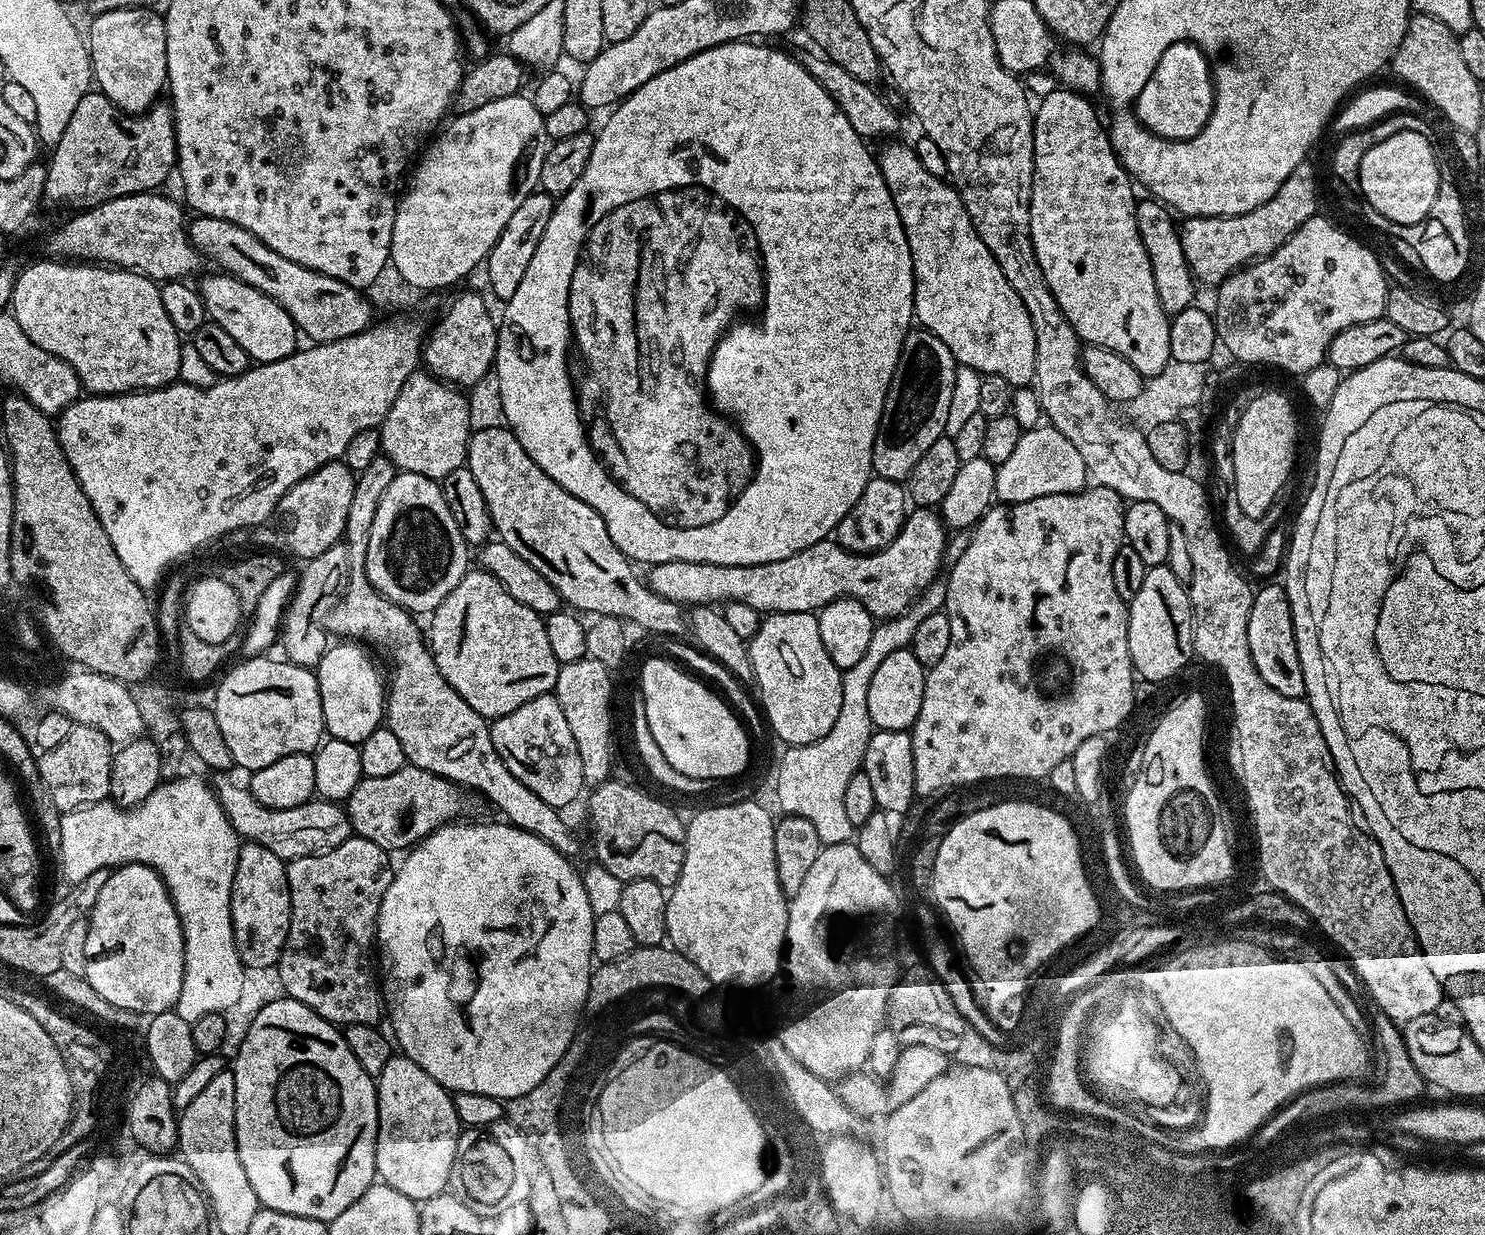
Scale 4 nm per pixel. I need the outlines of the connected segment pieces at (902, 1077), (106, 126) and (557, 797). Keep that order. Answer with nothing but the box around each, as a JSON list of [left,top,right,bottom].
[[838,1046,950,1118],[44,90,176,210],[490,695,586,810]]

